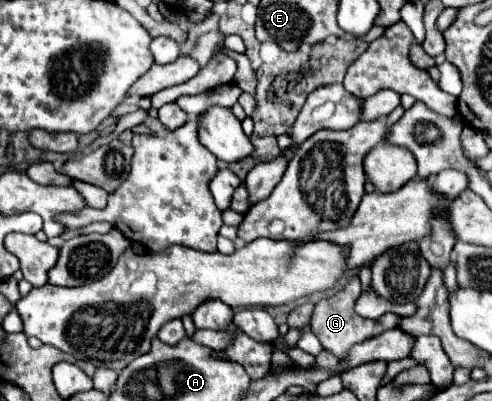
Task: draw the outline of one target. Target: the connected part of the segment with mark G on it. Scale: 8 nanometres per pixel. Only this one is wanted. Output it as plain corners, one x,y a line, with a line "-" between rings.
353,275
339,293
335,293
333,297
329,297
325,301
319,301
315,305
315,311
313,311
313,317
311,317
309,327
317,335
317,339
321,341
321,345
325,349
333,351
333,355
337,359
345,359
345,355
347,355
349,347
353,347
353,343
361,343
365,339
371,339
375,335
381,335
387,329
397,327
397,319
399,317
393,315
393,313
385,313
383,317
379,317
375,321
373,319
363,319
361,315
357,315
353,307
355,307
355,301
359,299
359,295
361,295
361,281
359,281
357,275

